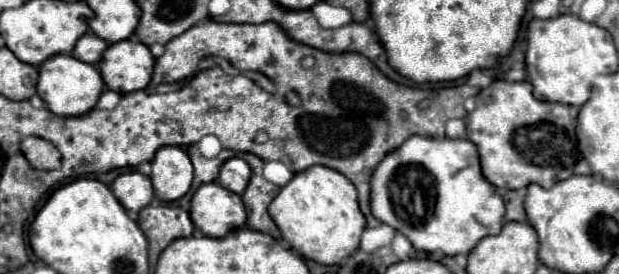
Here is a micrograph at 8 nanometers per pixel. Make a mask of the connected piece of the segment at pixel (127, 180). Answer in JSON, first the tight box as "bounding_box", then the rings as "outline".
{"bounding_box":[111,171,153,213],"outline":[[[129,171],[119,175],[113,181],[111,189],[113,189],[113,195],[119,199],[119,203],[123,203],[123,207],[133,213],[139,213],[153,199],[151,179],[139,171]]]}

